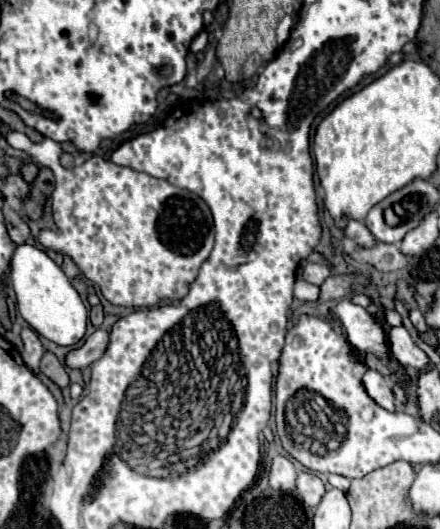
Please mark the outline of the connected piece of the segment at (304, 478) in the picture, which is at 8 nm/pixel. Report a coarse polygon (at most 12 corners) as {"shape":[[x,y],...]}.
{"shape":[[299,473],[297,491],[305,505],[323,499],[323,481],[313,473]]}

